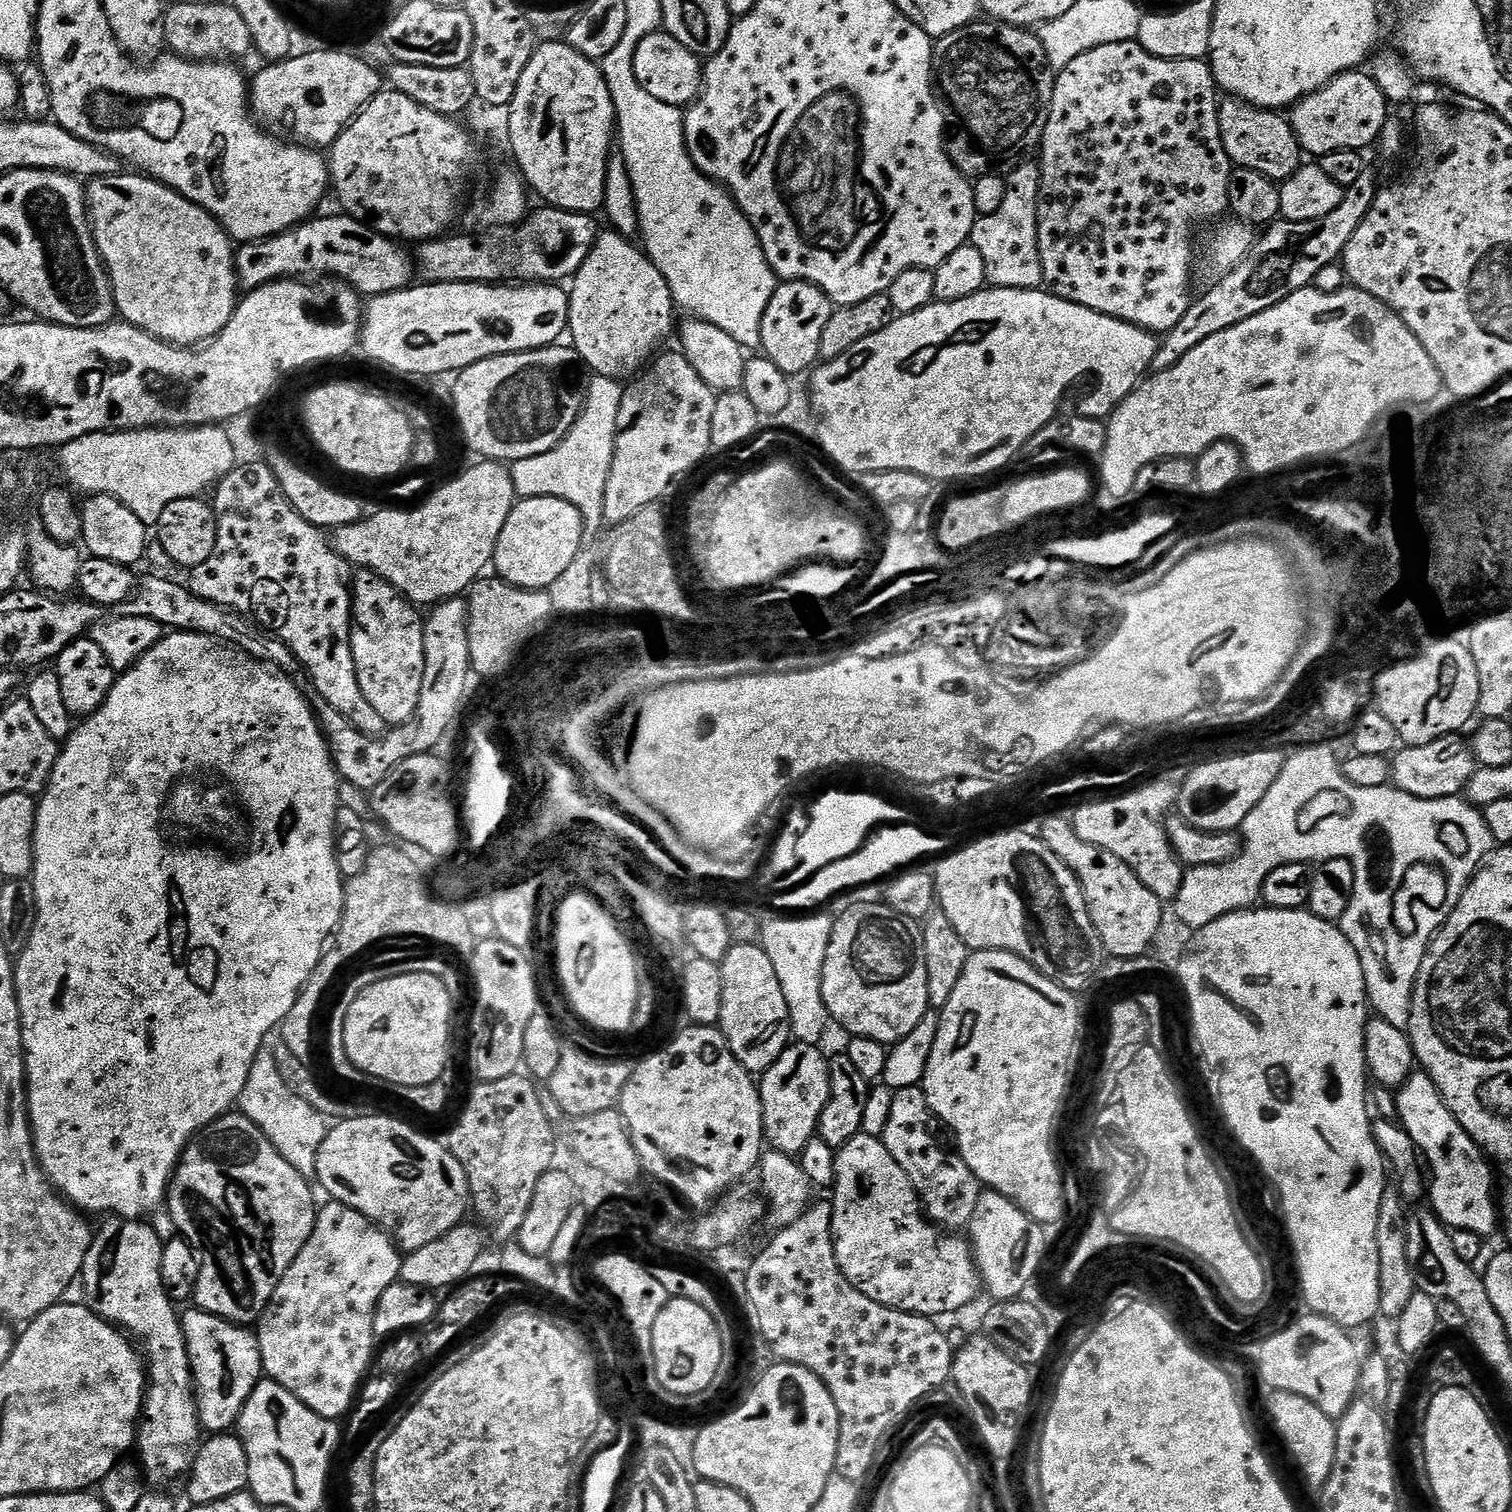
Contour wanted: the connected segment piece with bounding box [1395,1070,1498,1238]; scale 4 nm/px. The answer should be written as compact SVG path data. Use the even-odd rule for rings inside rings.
M1423 1070L1413 1071L1408 1081L1395 1093L1396 1112L1400 1115L1399 1127L1403 1128L1412 1139L1413 1145L1424 1155L1428 1168L1432 1171L1432 1184L1427 1185L1426 1200L1432 1203L1431 1211L1437 1220L1449 1230L1470 1231L1481 1238L1488 1238L1492 1231L1498 1228L1498 1200L1492 1197L1492 1168L1485 1153L1470 1138L1470 1134L1454 1118L1454 1114L1440 1097L1440 1091L1428 1073Z

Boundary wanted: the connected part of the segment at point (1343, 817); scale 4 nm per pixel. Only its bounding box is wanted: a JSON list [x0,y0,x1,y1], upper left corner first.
[1174,746,1494,1029]

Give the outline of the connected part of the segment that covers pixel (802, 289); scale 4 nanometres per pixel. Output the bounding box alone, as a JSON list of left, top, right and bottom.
[760,280,833,378]

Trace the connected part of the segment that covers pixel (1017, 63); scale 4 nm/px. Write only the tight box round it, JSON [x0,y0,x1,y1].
[932,22,1056,178]

